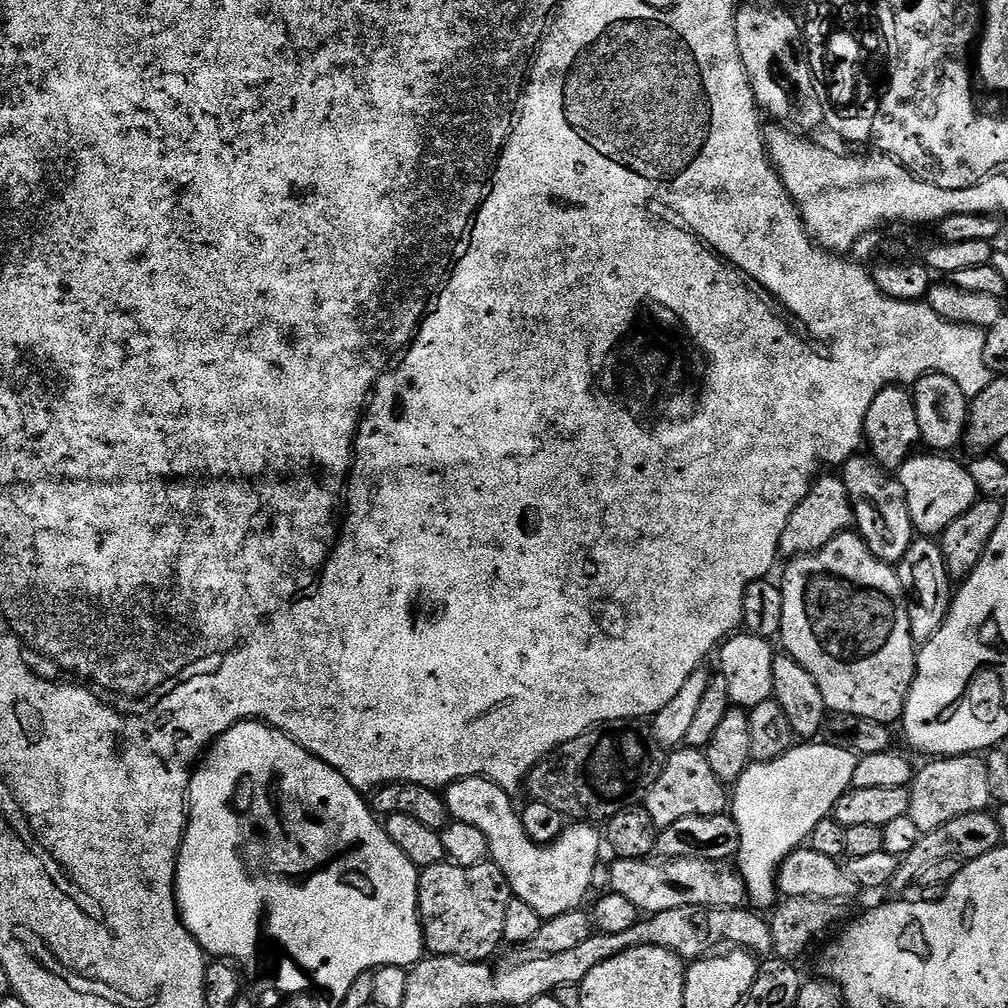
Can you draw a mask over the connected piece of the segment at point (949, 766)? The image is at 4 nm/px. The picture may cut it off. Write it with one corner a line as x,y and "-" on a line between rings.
976,754
939,757
926,763
917,769
913,777
910,786
912,798
908,807
908,815
914,818
922,834
938,829
960,814
985,811
991,805
989,770
983,757

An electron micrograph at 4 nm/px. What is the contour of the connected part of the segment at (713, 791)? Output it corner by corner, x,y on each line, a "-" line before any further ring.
687,746
677,747
667,753
668,761
663,761
662,767
656,773
647,789
648,801
646,807
650,818
654,818
657,829
671,826
681,818
709,816
710,814
725,814
730,808
730,792
714,774
708,761
707,751

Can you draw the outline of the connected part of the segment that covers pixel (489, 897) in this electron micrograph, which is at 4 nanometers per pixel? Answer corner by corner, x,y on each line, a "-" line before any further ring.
445,862
423,869
418,902
425,949
433,956
491,961
491,956
504,944
502,925
506,919
506,906
510,906
512,899
506,874
491,862
469,868

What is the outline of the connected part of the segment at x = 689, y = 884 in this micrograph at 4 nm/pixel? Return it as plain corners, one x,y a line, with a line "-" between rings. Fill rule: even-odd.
615,859
609,865
610,890
635,904
647,915
689,908
739,908
747,901
744,880
731,867
704,859
632,860

